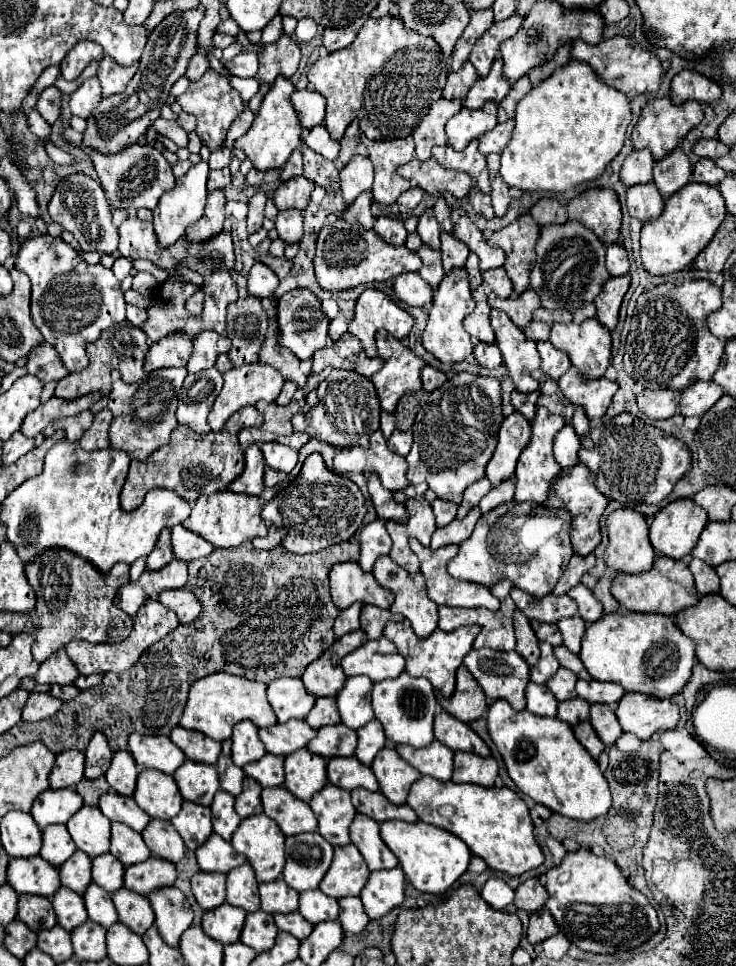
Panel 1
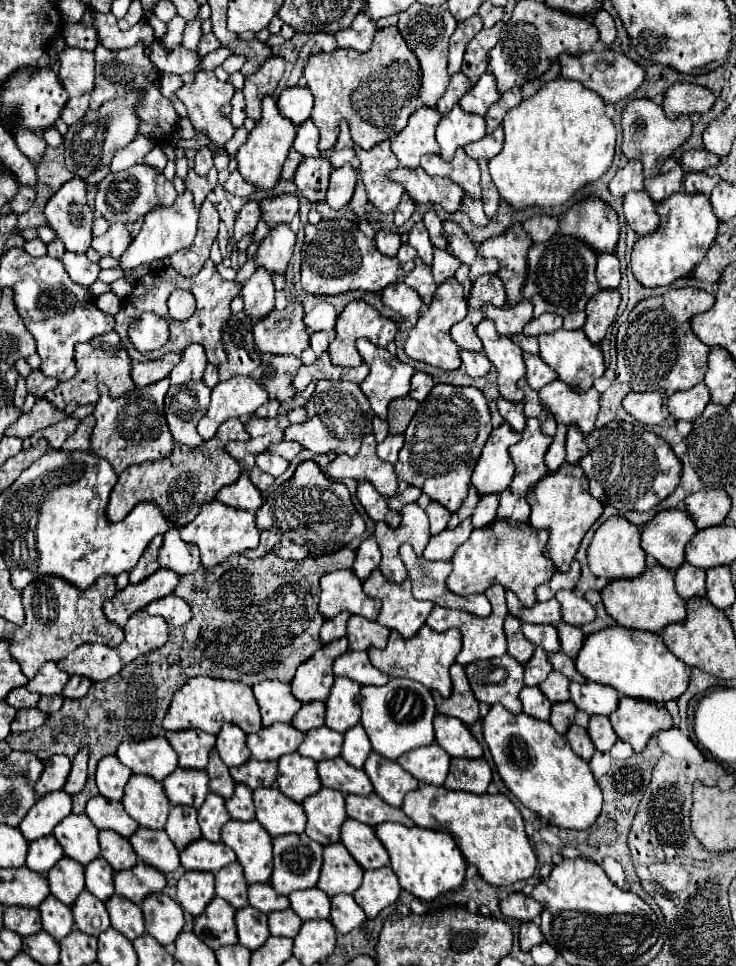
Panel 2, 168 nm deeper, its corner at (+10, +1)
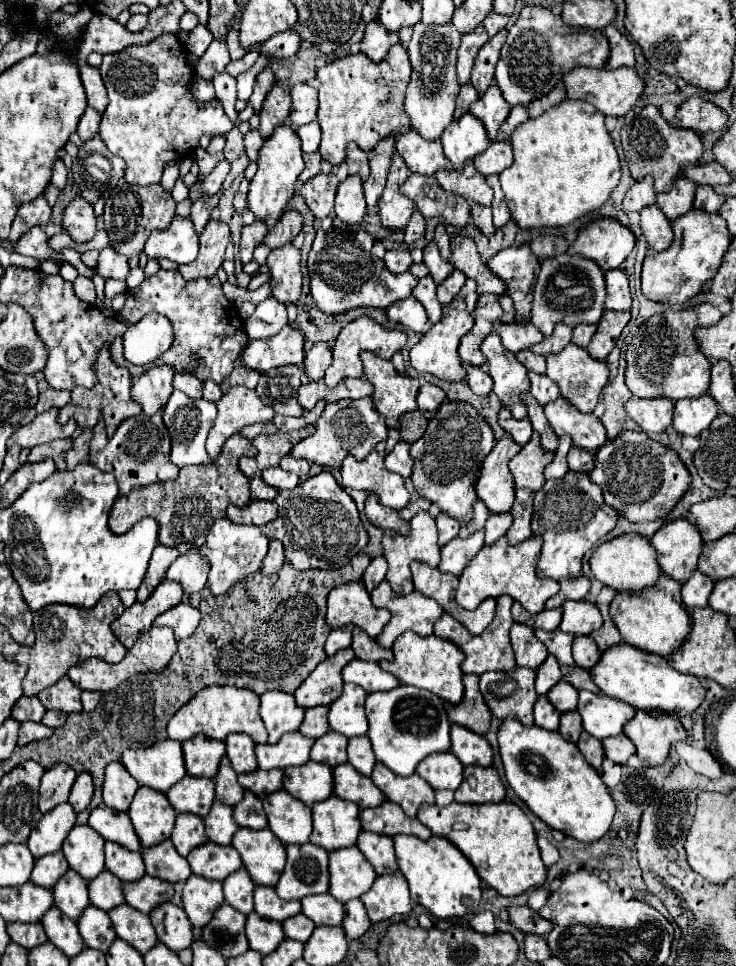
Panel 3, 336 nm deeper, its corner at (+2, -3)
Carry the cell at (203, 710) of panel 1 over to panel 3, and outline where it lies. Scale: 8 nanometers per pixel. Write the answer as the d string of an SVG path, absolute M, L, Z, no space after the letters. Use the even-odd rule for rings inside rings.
M207 686L199 690L185 706L177 710L173 720L167 724L167 732L171 740L185 742L197 734L205 734L207 738L225 740L233 732L249 734L255 744L267 742L267 730L259 716L259 696L251 690L239 690L235 686Z

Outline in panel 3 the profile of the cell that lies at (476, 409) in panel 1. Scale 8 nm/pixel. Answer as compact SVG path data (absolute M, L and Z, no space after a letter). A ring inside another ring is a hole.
M445 400L439 406L439 412L429 420L425 434L415 444L411 444L411 458L415 462L411 474L413 486L419 496L431 500L441 508L441 514L435 518L439 528L439 546L445 546L449 540L453 540L461 524L471 520L473 504L477 500L475 480L479 476L483 460L495 446L495 436L487 420L481 414L469 416L469 412L471 406L467 402Z

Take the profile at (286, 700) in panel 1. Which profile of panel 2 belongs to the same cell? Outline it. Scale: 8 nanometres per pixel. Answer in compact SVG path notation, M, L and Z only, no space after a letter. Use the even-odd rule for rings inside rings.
M263 680L253 686L257 704L261 708L263 726L271 726L275 722L291 722L291 718L299 712L301 702L291 694L291 686L279 680Z

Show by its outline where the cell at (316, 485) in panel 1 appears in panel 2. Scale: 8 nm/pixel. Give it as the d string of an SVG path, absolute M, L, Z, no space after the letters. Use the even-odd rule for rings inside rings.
M301 462L295 474L281 486L277 486L255 512L257 526L261 532L261 544L255 550L247 550L247 558L261 558L273 550L283 560L305 560L325 556L347 546L353 538L363 536L365 522L357 514L349 490L345 484L327 478L321 468L313 462ZM273 530L273 532L271 532ZM279 532L279 534L275 534Z

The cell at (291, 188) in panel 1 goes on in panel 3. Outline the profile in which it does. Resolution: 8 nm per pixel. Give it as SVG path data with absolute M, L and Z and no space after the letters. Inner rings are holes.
M287 210L279 218L279 222L269 228L269 232L267 232L267 236L265 236L263 242L271 250L279 248L279 246L283 246L287 242L293 242L295 236L301 232L301 224L303 224L303 216L297 210Z

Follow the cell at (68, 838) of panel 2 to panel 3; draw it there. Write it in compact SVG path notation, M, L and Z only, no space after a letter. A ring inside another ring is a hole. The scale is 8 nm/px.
M73 826L63 842L63 854L69 866L85 880L93 880L101 870L105 870L103 842L105 840L95 834L91 826Z

